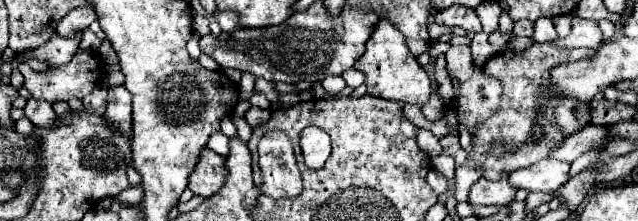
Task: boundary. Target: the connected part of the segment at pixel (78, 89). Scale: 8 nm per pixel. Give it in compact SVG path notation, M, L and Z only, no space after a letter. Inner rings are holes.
M77 49L77 53L73 55L73 59L57 69L49 69L49 71L33 71L31 67L27 67L25 63L19 63L19 71L25 77L25 89L35 97L35 99L43 99L49 103L57 103L57 101L69 101L73 97L83 99L85 95L89 95L93 91L93 87L97 87L97 83L103 81L103 71L101 71L101 63L95 55L95 51L85 51L85 49Z

